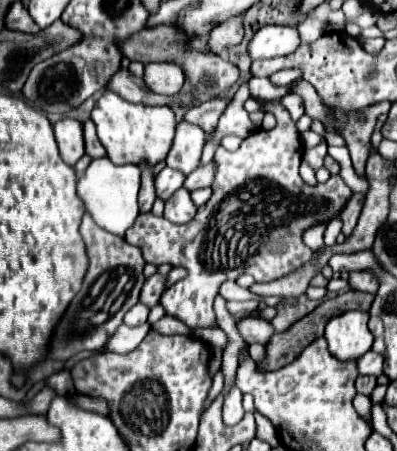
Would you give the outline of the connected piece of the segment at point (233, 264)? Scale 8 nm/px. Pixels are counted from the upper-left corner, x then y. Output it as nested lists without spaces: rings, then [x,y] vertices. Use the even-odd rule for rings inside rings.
[[[256,99],[262,103],[264,113],[272,113],[276,117],[276,126],[270,132],[254,132],[236,152],[228,152],[222,146],[216,150],[216,178],[212,184],[210,200],[198,208],[192,222],[184,226],[176,226],[166,218],[158,218],[152,212],[140,214],[130,230],[126,230],[126,242],[142,248],[144,260],[156,266],[164,262],[172,262],[172,266],[188,268],[188,278],[172,284],[160,298],[160,306],[172,318],[178,318],[188,328],[208,328],[214,324],[216,316],[212,310],[212,302],[218,294],[218,286],[224,280],[238,278],[240,274],[250,274],[256,282],[272,282],[288,276],[298,270],[304,262],[310,260],[310,248],[302,244],[302,232],[318,222],[330,222],[340,216],[340,206],[348,202],[352,196],[350,188],[344,184],[340,176],[330,176],[326,184],[308,186],[300,174],[300,158],[302,158],[302,142],[296,124],[290,120],[288,110],[278,100]]]

